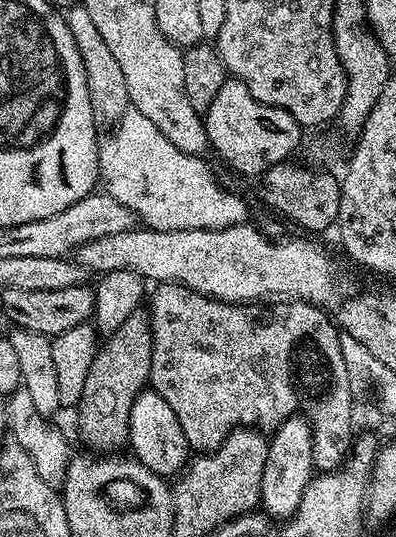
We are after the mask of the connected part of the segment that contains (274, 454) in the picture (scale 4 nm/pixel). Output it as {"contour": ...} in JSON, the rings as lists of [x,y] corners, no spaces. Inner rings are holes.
{"contour":[[[302,416],[285,418],[283,423],[270,435],[265,456],[265,472],[261,476],[262,513],[272,520],[294,518],[301,504],[301,496],[311,483],[315,465],[311,444],[311,425]]]}

